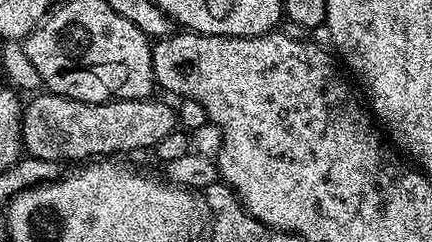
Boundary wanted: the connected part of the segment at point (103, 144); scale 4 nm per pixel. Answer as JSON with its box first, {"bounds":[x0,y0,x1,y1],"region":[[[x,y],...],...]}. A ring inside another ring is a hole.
{"bounds":[20,91,178,163],"region":[[[40,91],[35,94],[31,99],[32,102],[25,104],[22,109],[22,116],[20,118],[20,140],[22,142],[22,149],[29,157],[37,157],[38,159],[46,159],[47,161],[58,161],[67,163],[67,161],[80,161],[76,163],[88,163],[93,159],[112,159],[117,155],[124,155],[120,153],[136,153],[139,149],[148,149],[148,151],[155,150],[156,144],[161,139],[166,139],[166,135],[170,135],[178,127],[176,121],[176,113],[164,101],[156,101],[152,97],[146,99],[130,99],[129,101],[103,101],[102,103],[86,103],[78,99],[70,99],[63,97],[57,93],[49,93],[47,91]]]}

